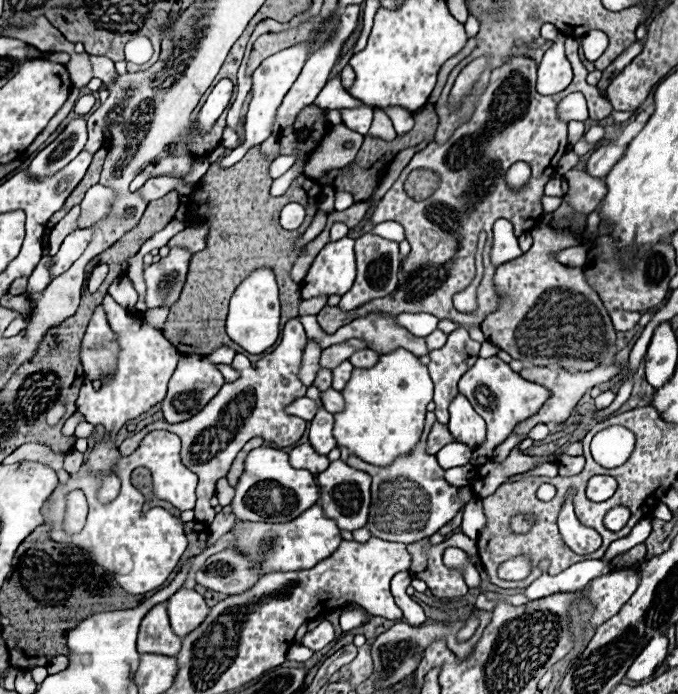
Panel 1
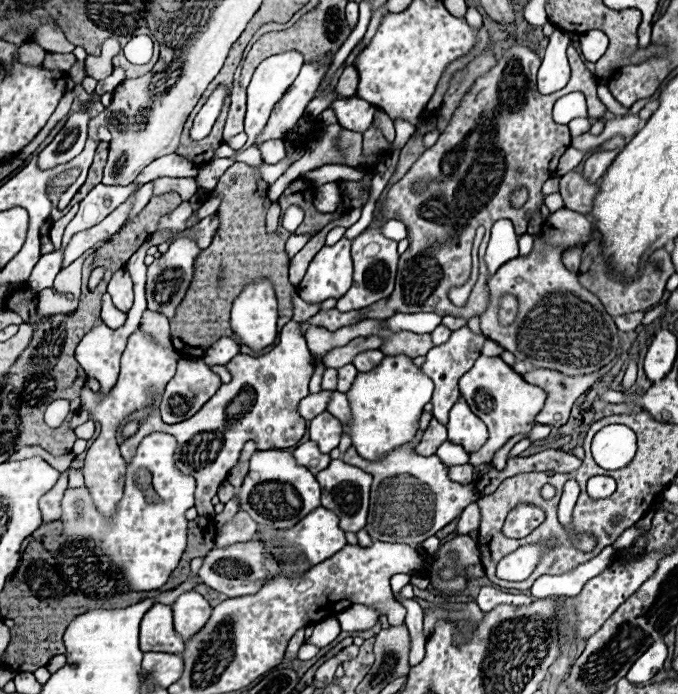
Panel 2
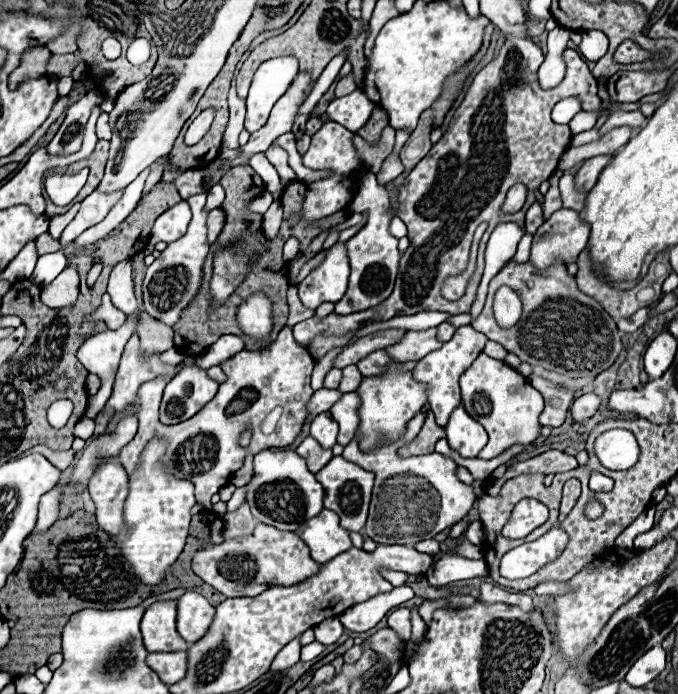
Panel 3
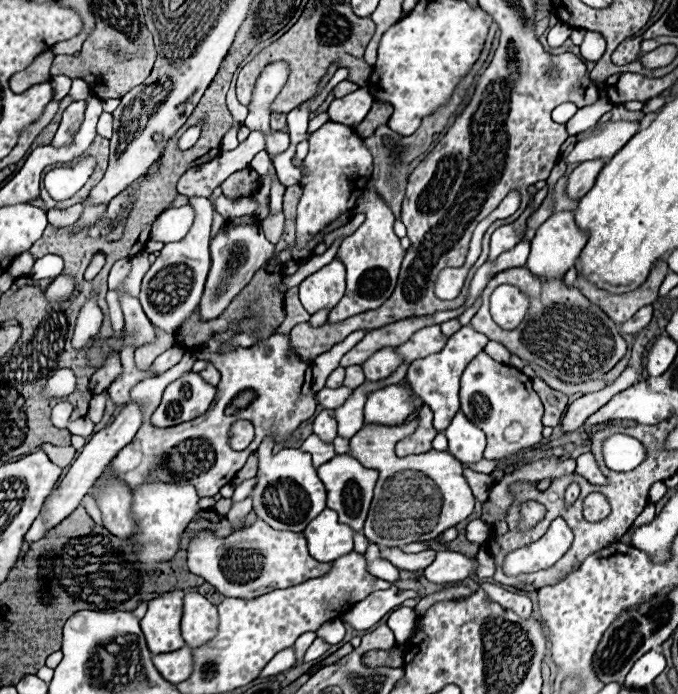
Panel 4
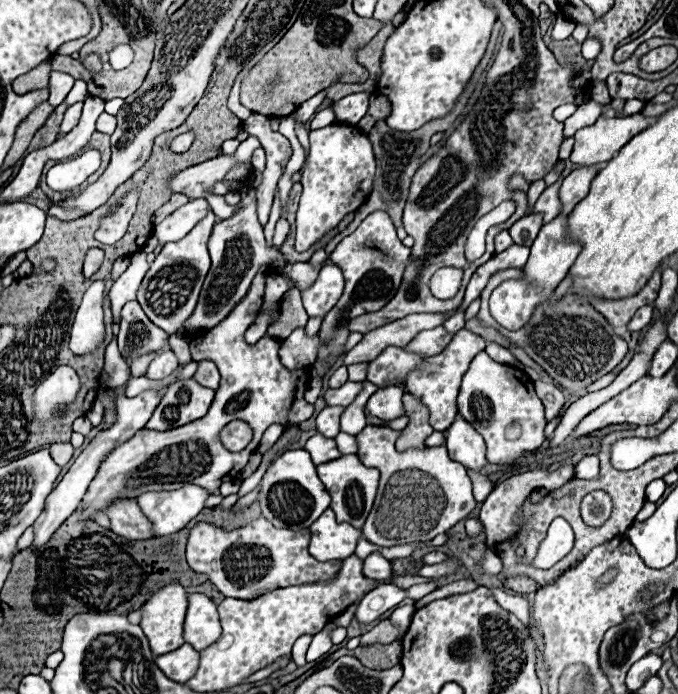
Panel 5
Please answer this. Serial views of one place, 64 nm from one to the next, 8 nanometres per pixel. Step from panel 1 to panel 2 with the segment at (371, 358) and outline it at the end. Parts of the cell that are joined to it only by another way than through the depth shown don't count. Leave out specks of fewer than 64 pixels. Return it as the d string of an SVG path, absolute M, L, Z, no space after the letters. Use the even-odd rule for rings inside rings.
M366 350L354 356L352 364L356 366L358 372L368 372L372 368L376 368L376 364L380 364L380 360L384 358L384 354L380 350Z

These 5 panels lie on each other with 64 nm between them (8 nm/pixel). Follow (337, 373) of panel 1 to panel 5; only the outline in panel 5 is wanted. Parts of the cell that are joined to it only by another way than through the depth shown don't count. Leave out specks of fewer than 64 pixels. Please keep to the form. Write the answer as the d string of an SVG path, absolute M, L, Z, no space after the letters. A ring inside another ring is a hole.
M366 364L348 366L348 382L364 382L366 380Z

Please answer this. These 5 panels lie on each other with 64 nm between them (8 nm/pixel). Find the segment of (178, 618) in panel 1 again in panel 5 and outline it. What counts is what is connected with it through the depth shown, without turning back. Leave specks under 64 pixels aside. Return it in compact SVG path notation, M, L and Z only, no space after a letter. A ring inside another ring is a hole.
M188 594L188 612L184 620L184 640L200 650L220 638L220 620L216 604L204 594Z

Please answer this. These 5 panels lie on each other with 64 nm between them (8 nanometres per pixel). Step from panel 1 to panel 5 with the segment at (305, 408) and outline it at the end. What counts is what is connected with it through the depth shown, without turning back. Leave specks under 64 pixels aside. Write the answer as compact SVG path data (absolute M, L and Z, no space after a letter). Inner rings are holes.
M346 382L340 388L328 388L322 398L326 404L350 404L356 398L356 392L360 392L360 382Z

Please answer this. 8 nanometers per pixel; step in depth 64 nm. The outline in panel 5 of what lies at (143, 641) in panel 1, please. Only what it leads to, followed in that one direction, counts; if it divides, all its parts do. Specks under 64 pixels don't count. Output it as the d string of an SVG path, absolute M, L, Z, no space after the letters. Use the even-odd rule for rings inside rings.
M180 584L162 588L142 606L140 626L150 640L154 656L172 652L184 644L182 622L186 616L186 608L188 598Z

